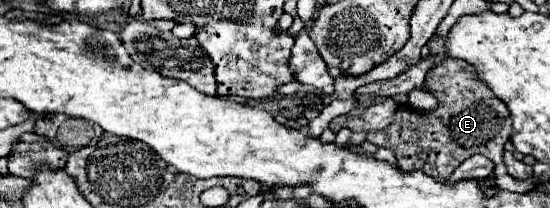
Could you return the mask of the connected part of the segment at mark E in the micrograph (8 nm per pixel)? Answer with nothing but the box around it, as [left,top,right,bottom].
[368,58,534,192]

